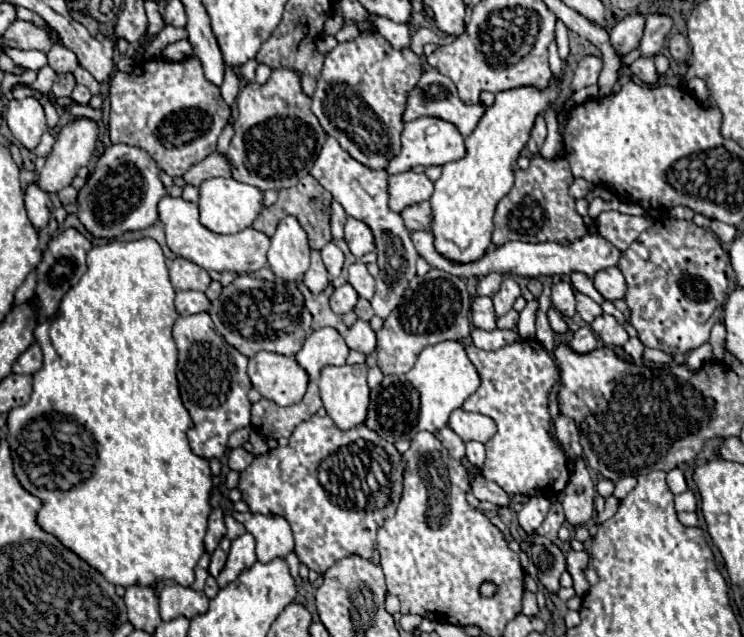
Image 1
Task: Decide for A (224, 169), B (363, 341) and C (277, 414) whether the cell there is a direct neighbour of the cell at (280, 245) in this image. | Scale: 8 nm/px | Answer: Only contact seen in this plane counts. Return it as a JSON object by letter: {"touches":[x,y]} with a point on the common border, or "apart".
{"A":"apart","B":"apart","C":"apart"}

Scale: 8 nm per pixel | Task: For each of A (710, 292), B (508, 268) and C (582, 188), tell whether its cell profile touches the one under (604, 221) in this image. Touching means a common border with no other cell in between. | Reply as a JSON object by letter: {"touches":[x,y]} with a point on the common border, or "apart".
{"A":{"touches":[639,235]},"B":{"touches":[607,240]},"C":"apart"}

